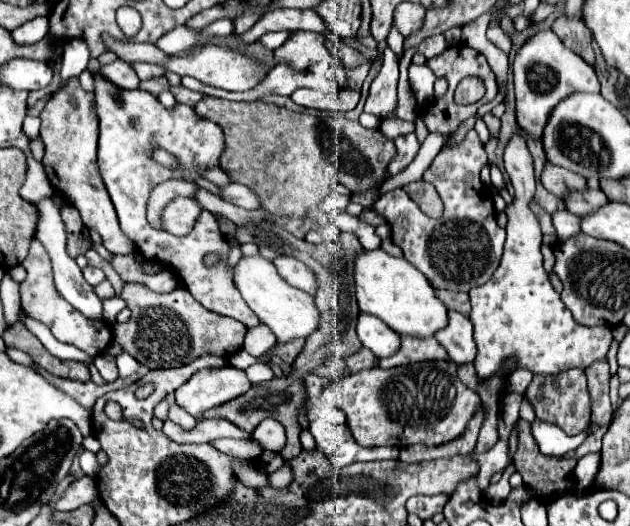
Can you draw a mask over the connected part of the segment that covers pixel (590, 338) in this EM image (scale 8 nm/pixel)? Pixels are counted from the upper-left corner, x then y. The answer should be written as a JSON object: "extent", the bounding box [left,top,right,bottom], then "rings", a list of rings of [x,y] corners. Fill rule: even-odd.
{"extent":[470,137,612,379],"rings":[[[522,137],[510,139],[504,151],[504,167],[514,187],[514,201],[506,205],[508,225],[502,261],[488,283],[470,291],[470,321],[474,325],[474,341],[478,347],[478,357],[474,361],[476,373],[480,379],[488,379],[496,375],[508,359],[516,359],[520,369],[528,369],[534,375],[556,375],[568,369],[588,369],[592,363],[596,363],[596,359],[606,357],[612,343],[612,329],[584,327],[576,323],[548,281],[542,267],[540,225],[530,211],[530,201],[534,197],[532,157]]]}

